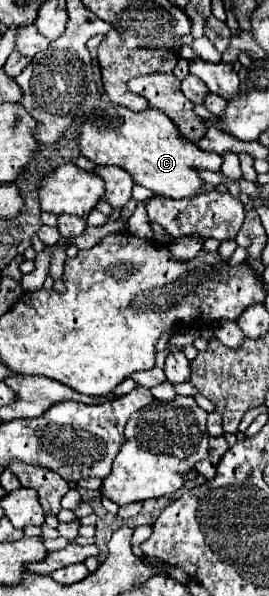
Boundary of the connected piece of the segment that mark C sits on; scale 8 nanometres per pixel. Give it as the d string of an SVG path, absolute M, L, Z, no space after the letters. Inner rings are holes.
M109 107L107 113L93 113L91 117L85 117L79 123L77 145L81 155L91 163L121 167L137 185L143 185L153 193L171 199L201 195L203 181L193 171L193 167L219 171L223 161L219 155L205 153L193 141L183 139L171 119L151 107L145 111Z

